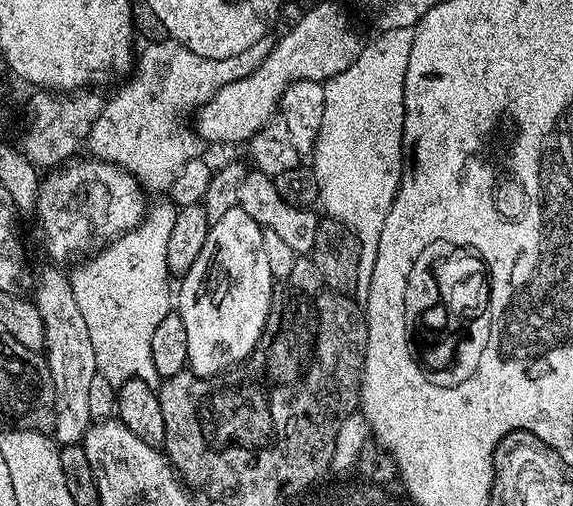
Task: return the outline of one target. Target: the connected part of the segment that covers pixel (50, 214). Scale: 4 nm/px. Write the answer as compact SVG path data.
M90 157L89 162L77 161L46 173L37 197L35 219L41 225L50 256L57 262L77 258L84 250L104 247L126 230L137 229L147 213L145 194L126 167L95 157Z

